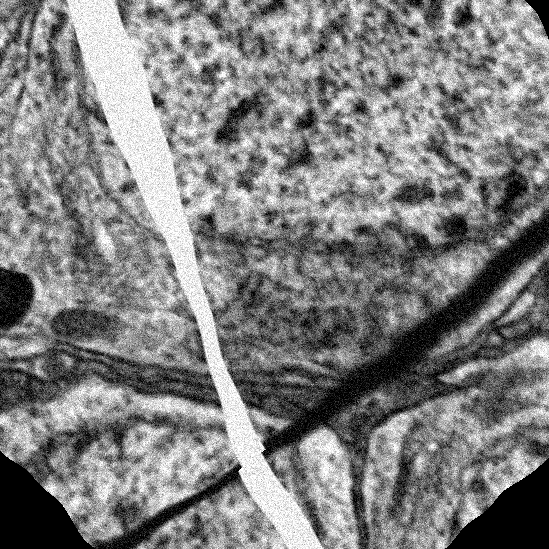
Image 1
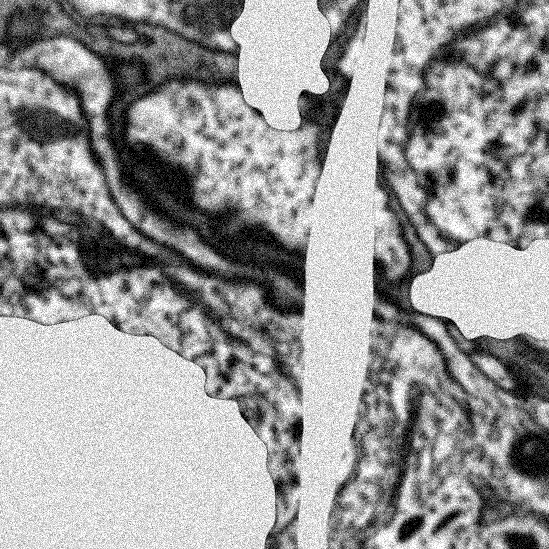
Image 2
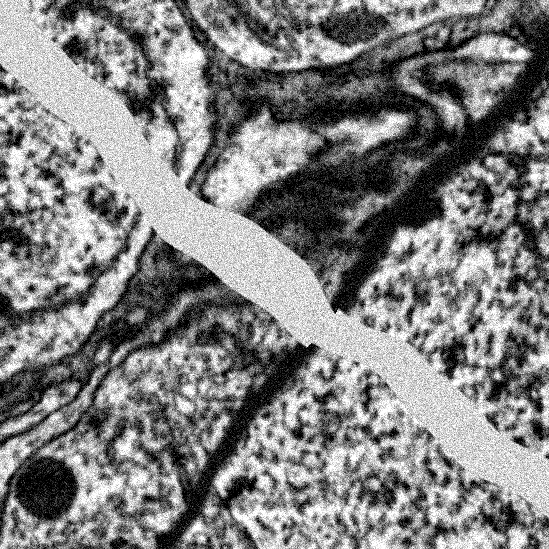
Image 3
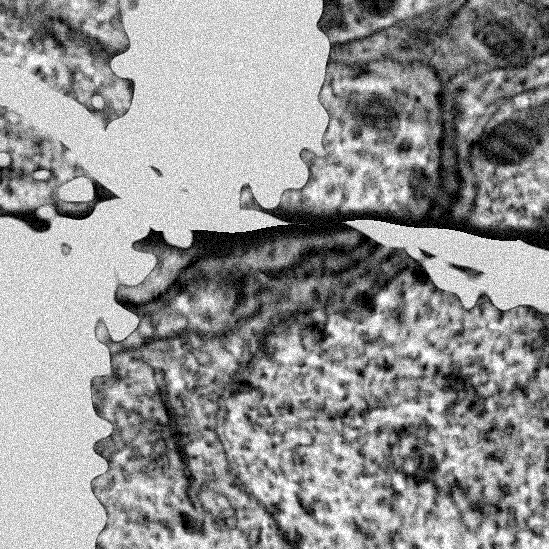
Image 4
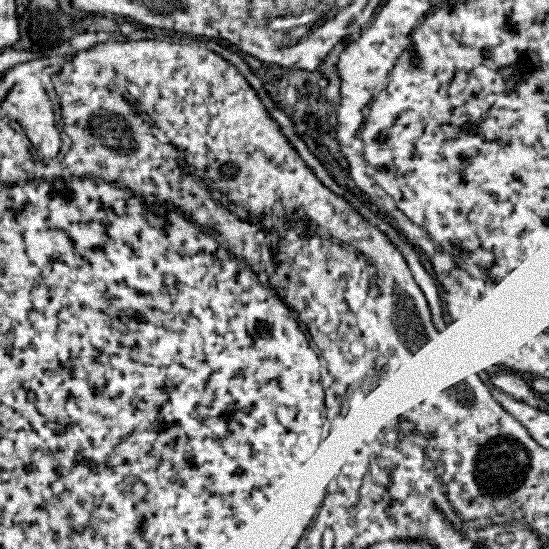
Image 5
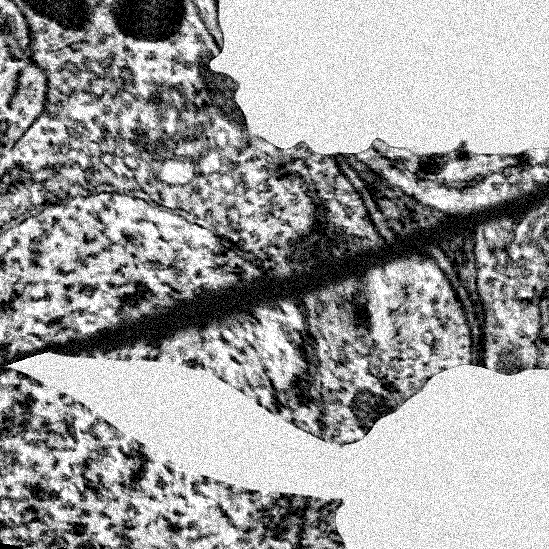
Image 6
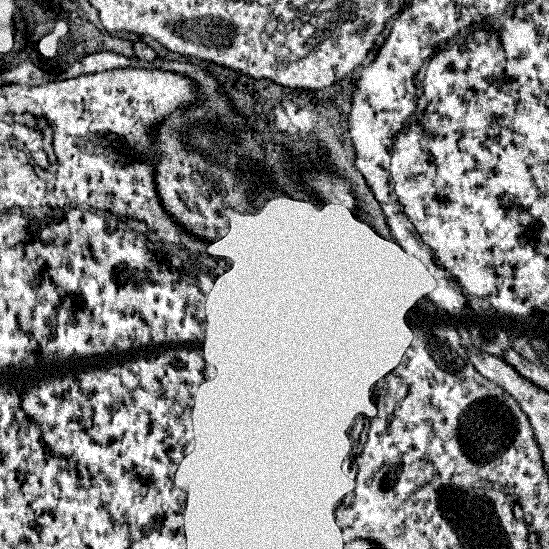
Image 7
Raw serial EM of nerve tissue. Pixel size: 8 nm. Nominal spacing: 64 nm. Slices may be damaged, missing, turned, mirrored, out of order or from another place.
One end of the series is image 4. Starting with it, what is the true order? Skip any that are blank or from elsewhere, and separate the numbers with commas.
4, 2, 3, 7, 1, 6, 5

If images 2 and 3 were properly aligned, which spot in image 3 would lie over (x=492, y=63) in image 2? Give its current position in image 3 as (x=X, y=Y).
(x=77, y=52)

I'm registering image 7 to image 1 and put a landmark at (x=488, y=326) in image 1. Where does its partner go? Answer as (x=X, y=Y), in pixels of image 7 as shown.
(x=138, y=64)

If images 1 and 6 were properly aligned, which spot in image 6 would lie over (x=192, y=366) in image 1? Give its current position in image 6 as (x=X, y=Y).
(x=307, y=154)

